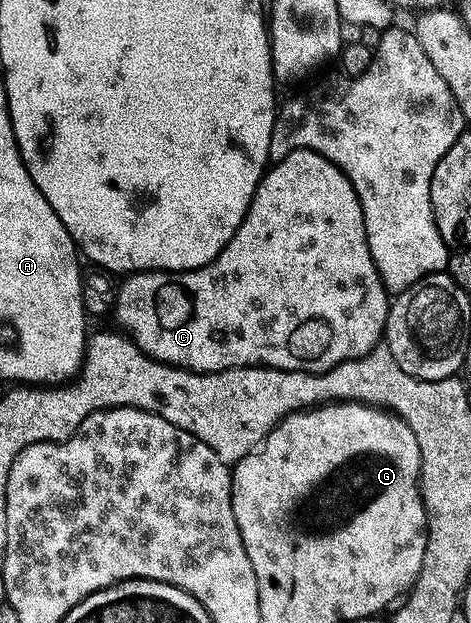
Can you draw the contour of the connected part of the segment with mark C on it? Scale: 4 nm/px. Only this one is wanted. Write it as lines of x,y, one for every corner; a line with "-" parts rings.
301,148
298,152
293,152
281,165
270,167
266,171
264,178
261,179
261,185
257,188
255,198
251,202
251,206
247,210
247,218
243,222
243,226
239,226
239,230
235,234
235,238
231,238
231,242
223,250
223,254
219,254
219,258
215,258
215,262
211,262
207,266
203,266
197,272
138,272
126,279
124,283
117,289
117,311
115,313
115,321
122,333
133,341
136,347
140,348
146,356
150,356
152,360
157,360
161,364
169,364
173,368
184,368
187,372
226,372
227,370
235,370
236,368
274,368
275,370
283,370
284,372
310,372
311,374
319,374
335,370
335,366
339,366
343,362
351,362
363,358
367,354
371,354
371,350
382,347
385,338
385,327
389,321
389,309
391,307
391,293
385,289
385,283
381,281
381,275
375,264
373,257
374,245
369,245
370,229
367,227
367,210
362,206
361,199
357,193
357,188
349,181
347,174
337,164
330,162
327,156
322,156
320,151
313,150
308,152
307,149

